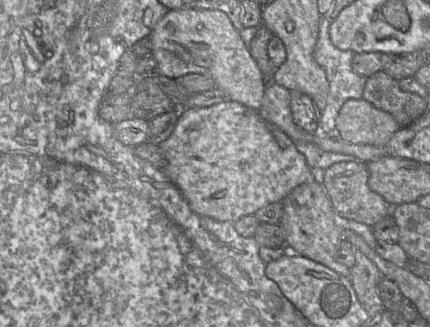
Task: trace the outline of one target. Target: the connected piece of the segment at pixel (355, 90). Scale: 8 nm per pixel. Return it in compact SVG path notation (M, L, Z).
M328 16L321 17L314 49L314 59L324 69L330 86L326 106L320 117L320 131L326 135L336 135L336 120L342 105L349 99L361 99L367 80L352 70L352 59L356 53L351 50L340 50L333 45L329 34L331 21Z

